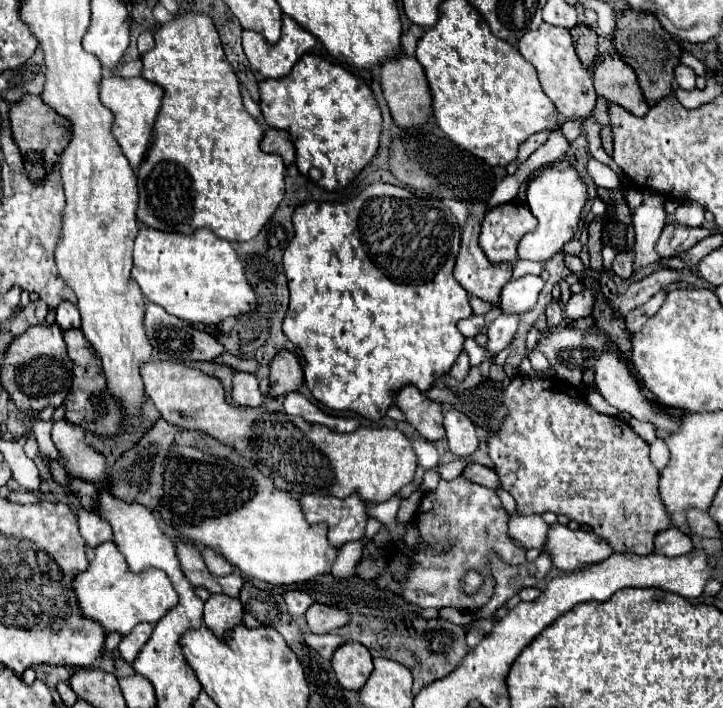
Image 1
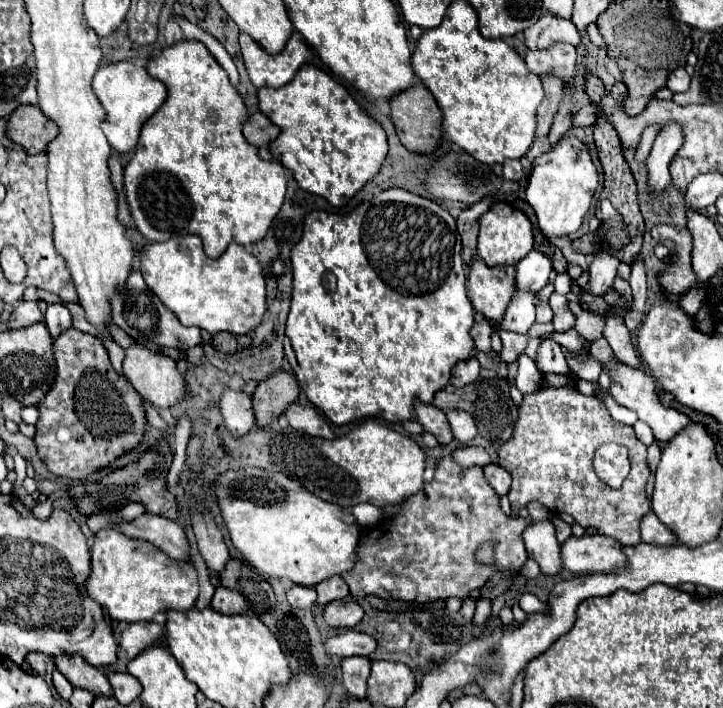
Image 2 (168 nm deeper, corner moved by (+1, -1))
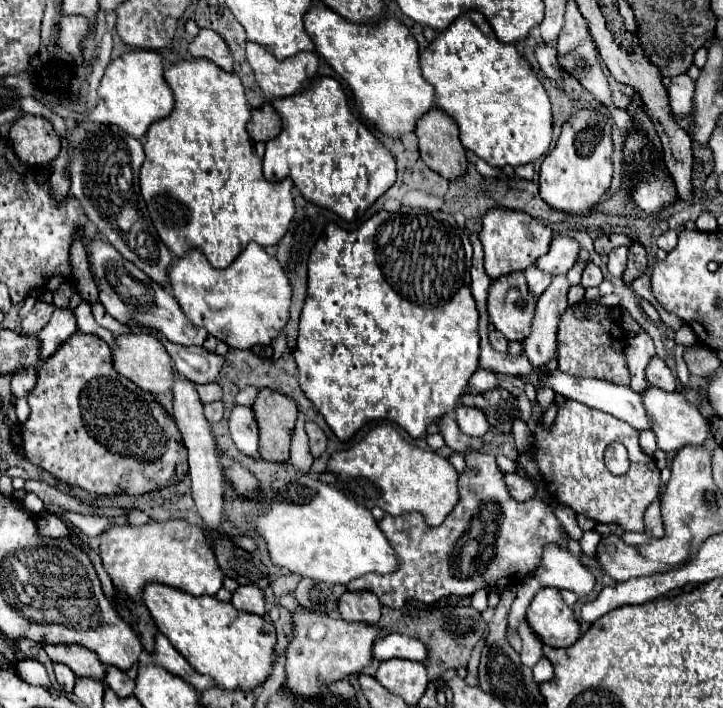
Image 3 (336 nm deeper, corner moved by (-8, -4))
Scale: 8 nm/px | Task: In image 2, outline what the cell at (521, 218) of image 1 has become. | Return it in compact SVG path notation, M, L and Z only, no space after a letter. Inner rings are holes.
M495 201L491 209L479 219L477 255L489 265L517 265L533 249L533 225L529 217L505 201Z

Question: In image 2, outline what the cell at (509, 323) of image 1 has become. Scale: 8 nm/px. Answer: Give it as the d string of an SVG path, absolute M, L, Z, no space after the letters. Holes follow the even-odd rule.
M515 293L511 297L505 317L499 321L497 329L513 331L513 333L527 333L533 323L535 323L533 295L531 293Z

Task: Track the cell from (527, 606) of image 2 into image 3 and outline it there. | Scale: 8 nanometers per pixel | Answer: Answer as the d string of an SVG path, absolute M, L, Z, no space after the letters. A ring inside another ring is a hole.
M542 588L530 602L526 622L532 628L532 632L548 646L552 648L568 648L580 638L580 624L574 618L574 612L564 604L562 594L558 588Z

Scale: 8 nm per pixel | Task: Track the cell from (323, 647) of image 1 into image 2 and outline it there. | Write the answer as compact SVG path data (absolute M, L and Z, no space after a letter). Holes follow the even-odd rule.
M347 631L347 633L339 633L333 635L329 639L325 639L325 651L327 655L333 659L343 659L349 655L369 655L375 649L375 639L359 633L359 631Z

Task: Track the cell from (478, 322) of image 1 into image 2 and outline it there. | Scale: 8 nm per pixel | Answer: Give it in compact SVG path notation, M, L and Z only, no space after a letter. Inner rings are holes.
M481 321L481 323L475 323L469 331L471 339L475 341L475 347L483 353L487 353L491 349L491 333L493 329L487 325L487 321Z

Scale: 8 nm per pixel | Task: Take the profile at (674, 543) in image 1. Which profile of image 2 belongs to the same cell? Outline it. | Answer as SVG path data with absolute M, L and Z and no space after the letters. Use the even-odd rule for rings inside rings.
M647 513L641 521L641 539L649 545L675 545L677 537L665 527L653 513Z

